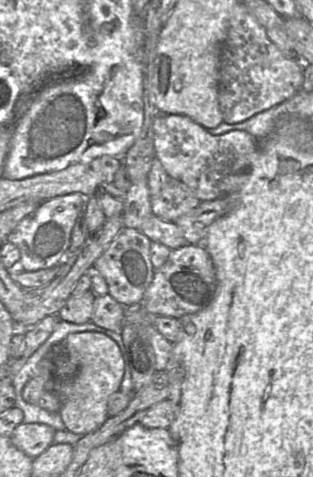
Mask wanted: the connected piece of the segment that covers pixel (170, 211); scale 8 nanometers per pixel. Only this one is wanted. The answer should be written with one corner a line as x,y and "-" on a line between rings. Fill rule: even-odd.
170,176
161,191
150,196
152,214
171,222
189,213
200,202
201,200
186,184

